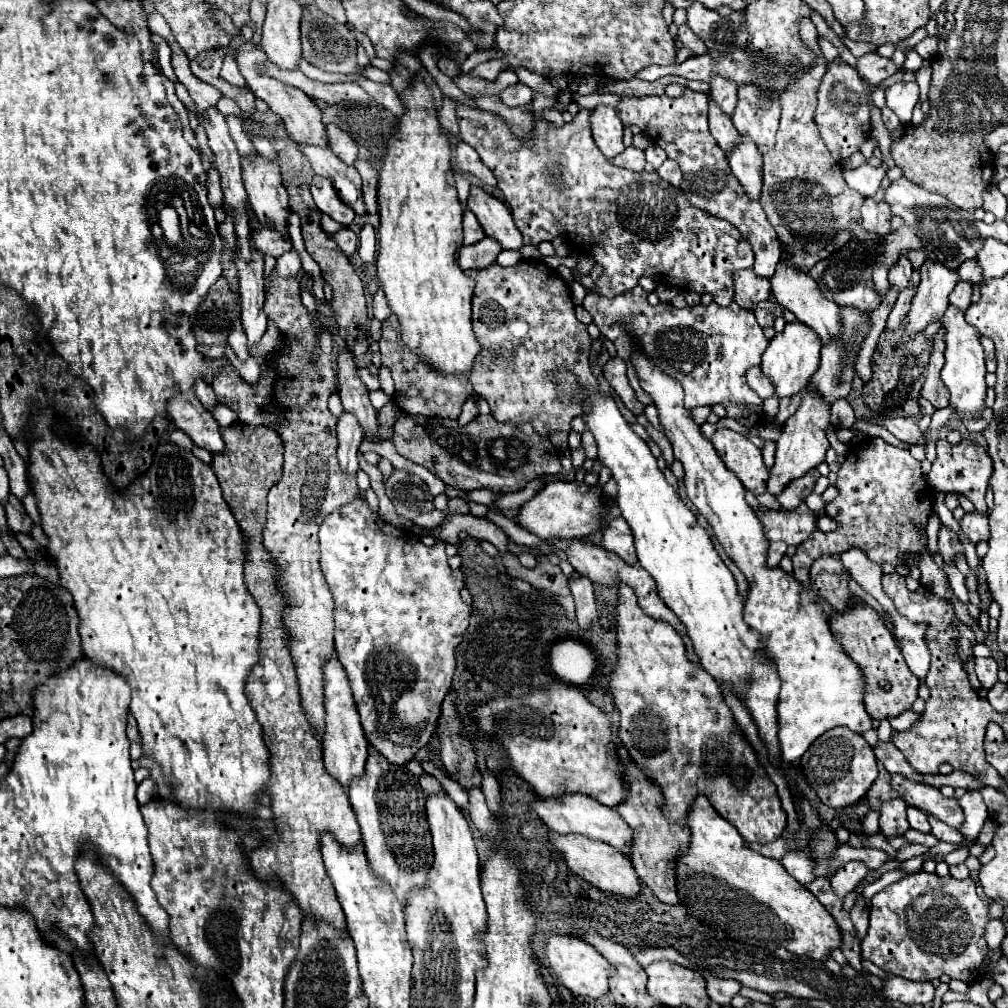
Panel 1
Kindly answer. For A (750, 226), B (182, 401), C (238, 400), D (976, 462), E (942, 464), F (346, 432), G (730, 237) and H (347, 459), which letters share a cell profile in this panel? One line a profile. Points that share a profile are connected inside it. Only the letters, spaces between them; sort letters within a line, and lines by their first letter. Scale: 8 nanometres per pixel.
A
B
C
D E
F H
G

